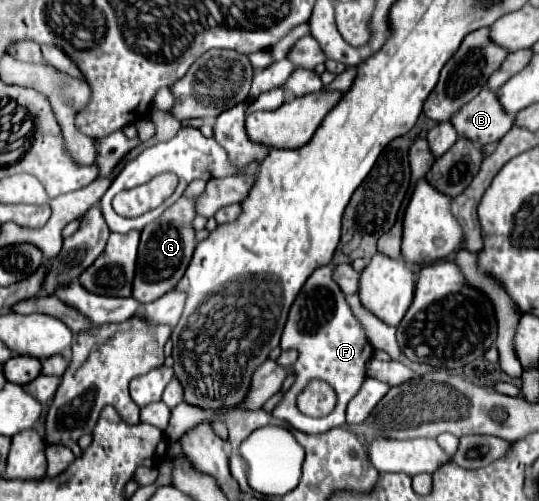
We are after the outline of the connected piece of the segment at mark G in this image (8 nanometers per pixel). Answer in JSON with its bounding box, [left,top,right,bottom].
[132,198,196,304]

